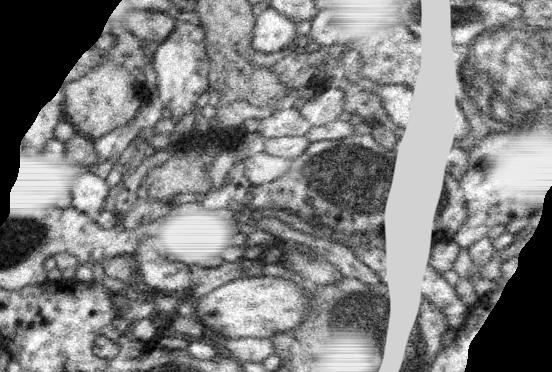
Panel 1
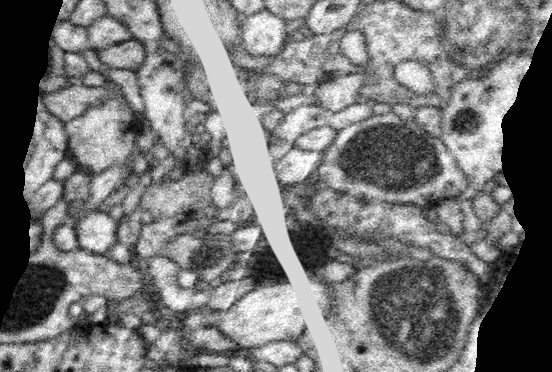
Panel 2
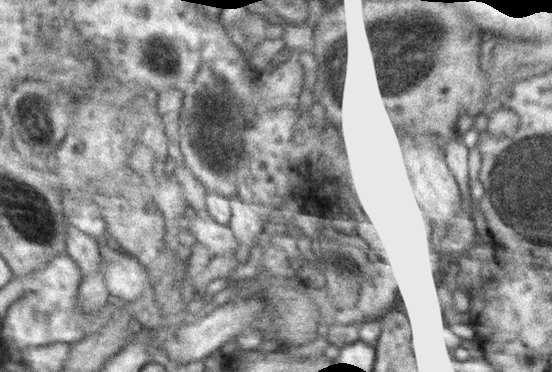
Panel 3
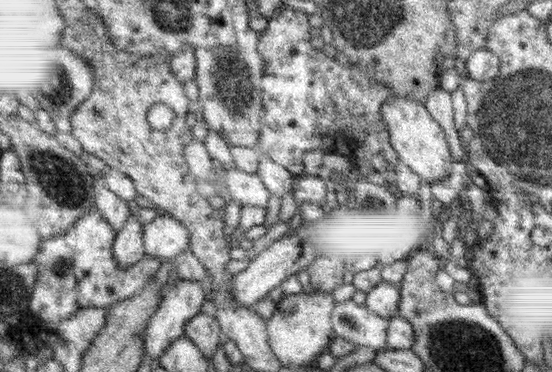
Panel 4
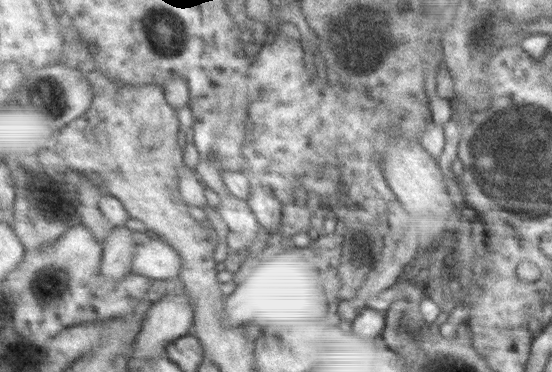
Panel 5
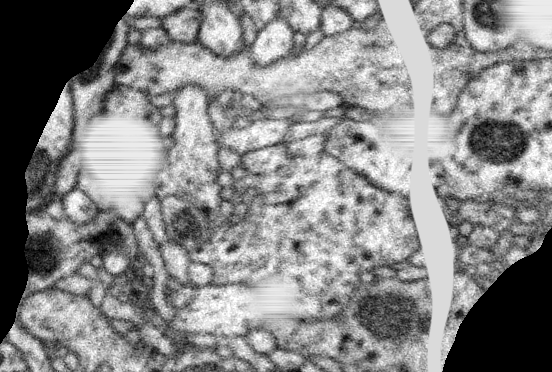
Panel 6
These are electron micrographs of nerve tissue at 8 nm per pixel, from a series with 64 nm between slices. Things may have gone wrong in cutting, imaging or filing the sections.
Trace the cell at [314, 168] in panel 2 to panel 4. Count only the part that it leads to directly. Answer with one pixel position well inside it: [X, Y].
[280, 181]

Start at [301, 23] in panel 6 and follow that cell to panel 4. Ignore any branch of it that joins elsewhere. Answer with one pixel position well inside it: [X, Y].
[130, 249]

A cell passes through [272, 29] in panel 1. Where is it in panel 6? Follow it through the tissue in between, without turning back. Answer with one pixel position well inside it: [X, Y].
[273, 42]

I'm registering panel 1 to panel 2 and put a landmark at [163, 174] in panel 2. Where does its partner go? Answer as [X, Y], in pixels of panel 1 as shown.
[160, 149]

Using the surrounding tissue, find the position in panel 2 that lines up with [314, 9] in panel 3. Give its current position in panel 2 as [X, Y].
[484, 264]

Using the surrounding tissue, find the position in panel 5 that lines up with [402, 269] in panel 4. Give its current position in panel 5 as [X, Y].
[388, 298]

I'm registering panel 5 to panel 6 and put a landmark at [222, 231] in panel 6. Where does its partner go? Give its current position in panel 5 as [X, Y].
[350, 223]

